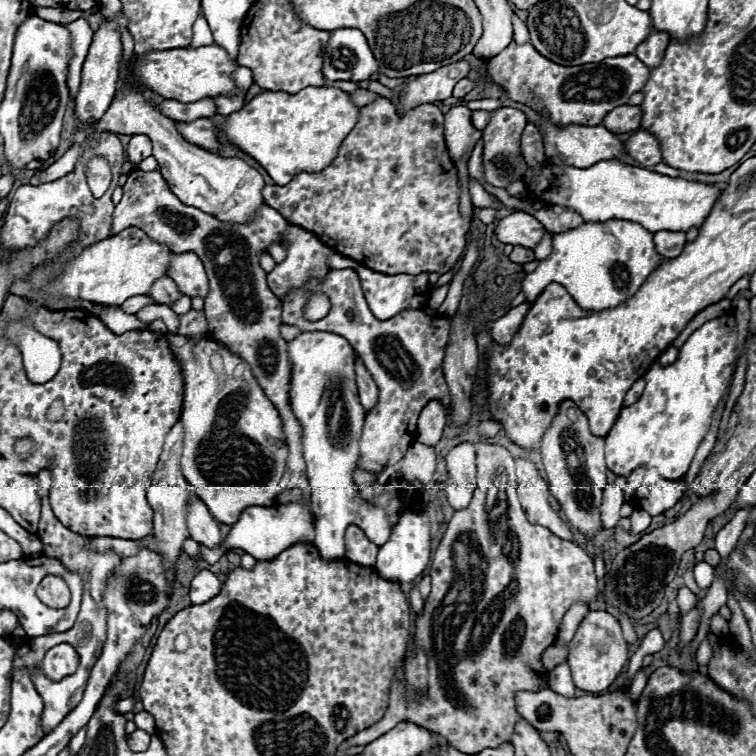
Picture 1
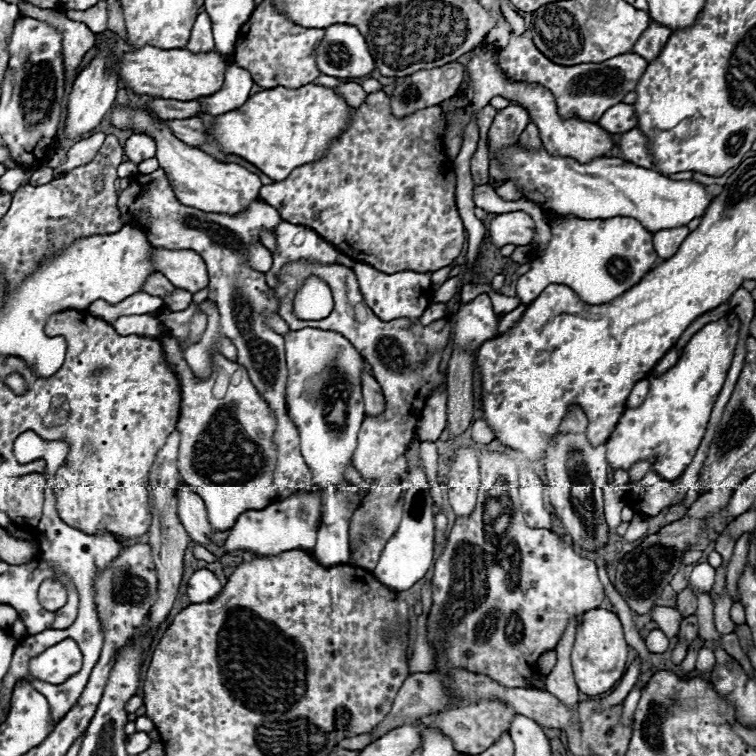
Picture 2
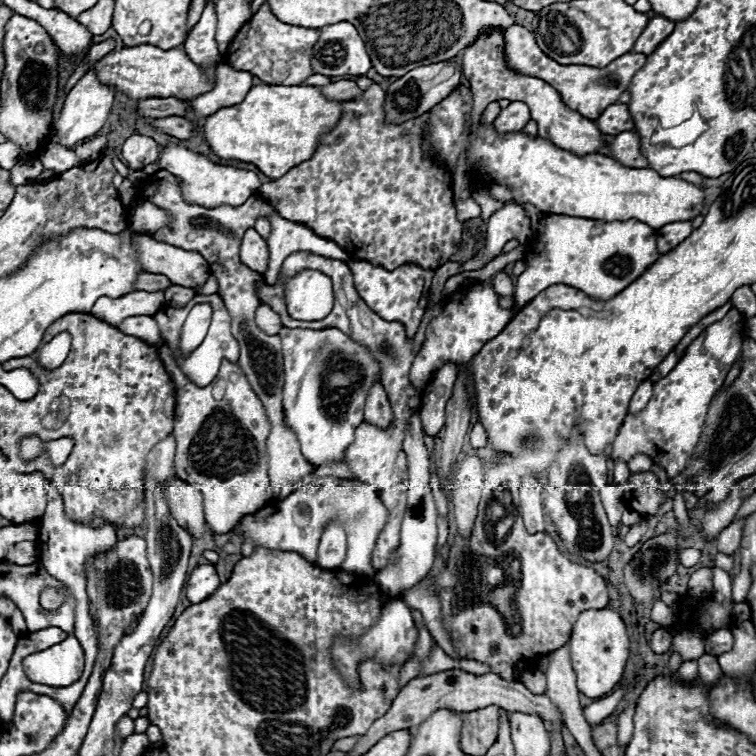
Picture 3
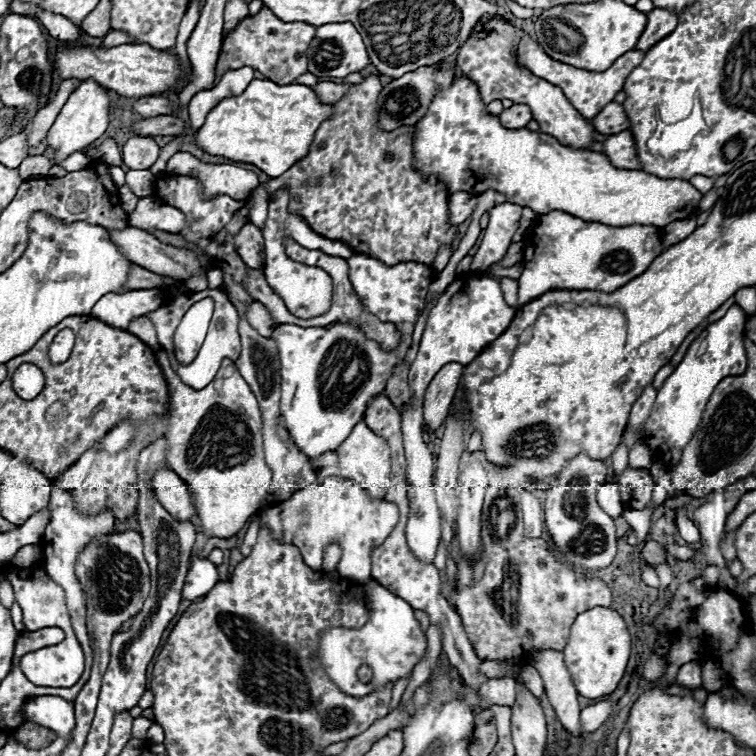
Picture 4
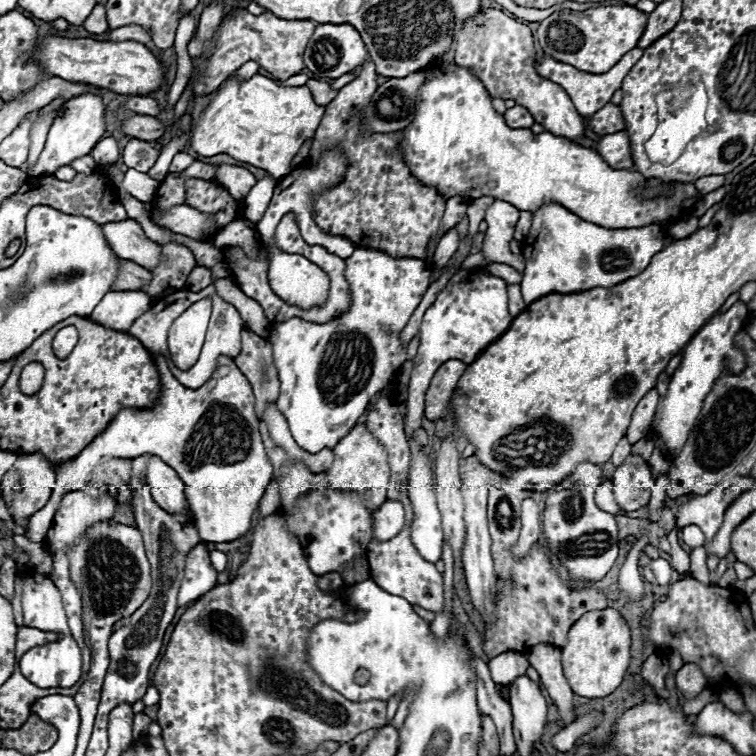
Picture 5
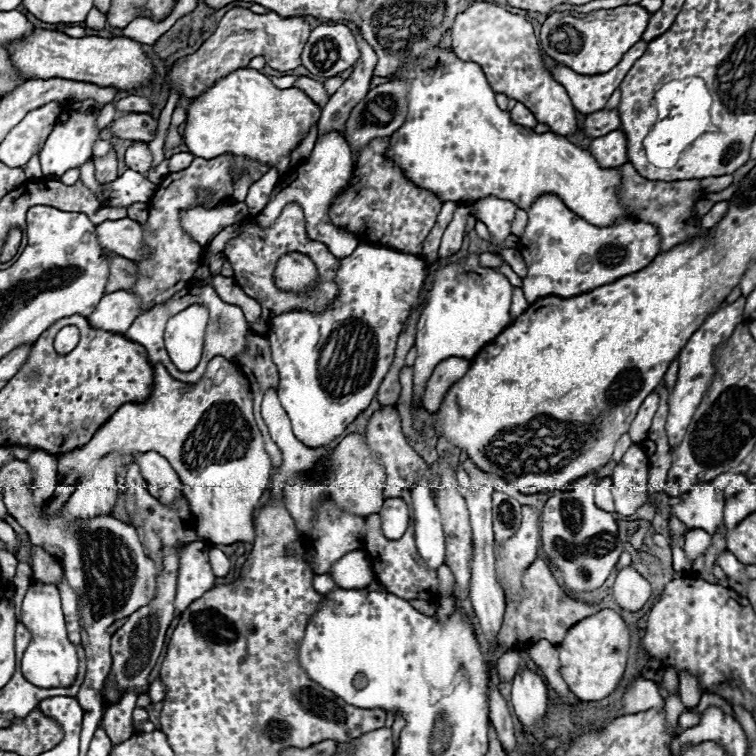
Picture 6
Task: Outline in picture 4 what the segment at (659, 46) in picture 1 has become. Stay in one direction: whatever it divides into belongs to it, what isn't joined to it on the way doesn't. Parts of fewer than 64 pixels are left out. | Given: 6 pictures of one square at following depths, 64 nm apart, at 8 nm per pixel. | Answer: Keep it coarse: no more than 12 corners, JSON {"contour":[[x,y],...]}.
{"contour":[[654,8],[636,50],[650,50],[678,24],[674,12]]}

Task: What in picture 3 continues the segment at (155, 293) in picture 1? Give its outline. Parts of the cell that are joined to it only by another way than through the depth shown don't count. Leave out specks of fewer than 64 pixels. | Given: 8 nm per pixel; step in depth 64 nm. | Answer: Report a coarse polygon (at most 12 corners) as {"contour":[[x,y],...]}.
{"contour":[[142,272],[136,290],[164,292],[172,282],[162,274]]}

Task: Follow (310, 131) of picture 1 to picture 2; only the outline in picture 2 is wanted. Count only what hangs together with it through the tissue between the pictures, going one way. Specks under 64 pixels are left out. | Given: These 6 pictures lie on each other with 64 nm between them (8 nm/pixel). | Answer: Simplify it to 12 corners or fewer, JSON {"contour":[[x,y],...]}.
{"contour":[[270,88],[216,116],[224,154],[274,182],[350,126],[332,88]]}

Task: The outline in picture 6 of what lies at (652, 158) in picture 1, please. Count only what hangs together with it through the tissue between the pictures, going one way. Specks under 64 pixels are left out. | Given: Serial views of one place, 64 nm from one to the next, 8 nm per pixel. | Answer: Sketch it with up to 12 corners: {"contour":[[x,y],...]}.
{"contour":[[624,132],[592,140],[592,156],[606,168],[628,164]]}

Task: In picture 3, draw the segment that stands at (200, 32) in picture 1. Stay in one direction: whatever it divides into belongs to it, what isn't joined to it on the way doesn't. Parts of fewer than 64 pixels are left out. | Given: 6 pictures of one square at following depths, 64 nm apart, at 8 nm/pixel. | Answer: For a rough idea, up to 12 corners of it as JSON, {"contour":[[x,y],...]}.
{"contour":[[208,2],[184,42],[198,64],[220,60],[216,12]]}

